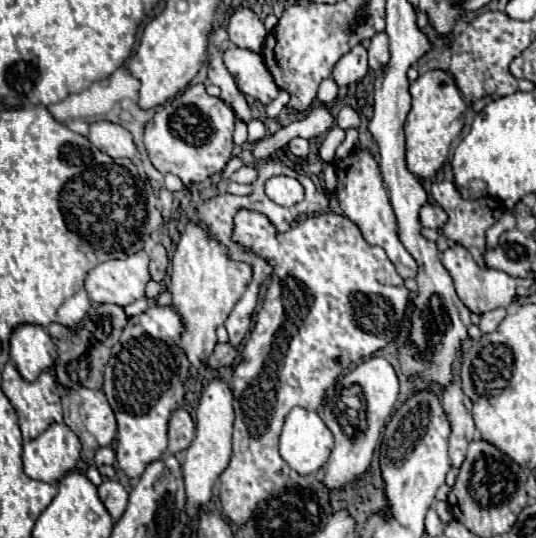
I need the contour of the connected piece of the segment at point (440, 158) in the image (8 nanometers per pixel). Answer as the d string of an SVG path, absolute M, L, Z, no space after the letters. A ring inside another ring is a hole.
M431 69L419 75L409 93L413 97L413 107L405 121L405 137L407 137L407 167L417 177L433 177L439 167L449 157L451 145L461 137L465 123L465 101L455 83L455 77L445 69Z

